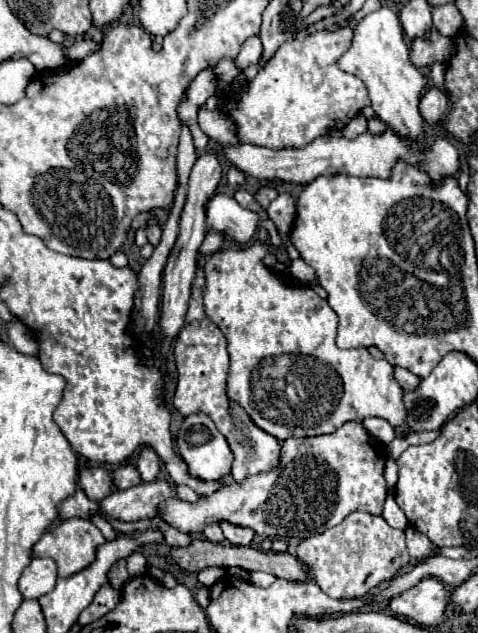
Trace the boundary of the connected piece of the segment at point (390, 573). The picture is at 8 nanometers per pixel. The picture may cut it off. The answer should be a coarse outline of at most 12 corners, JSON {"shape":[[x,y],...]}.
{"shape":[[355,512],[297,546],[331,598],[363,598],[409,562],[405,532]]}

